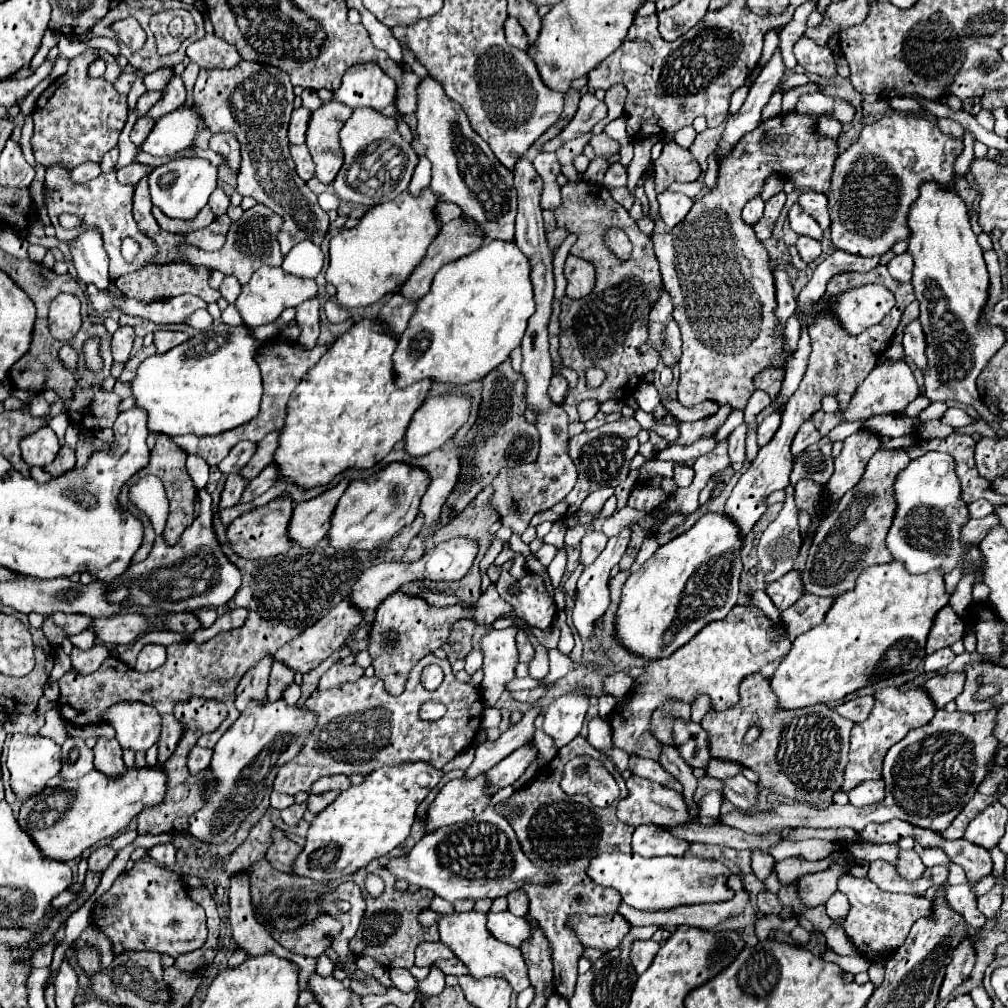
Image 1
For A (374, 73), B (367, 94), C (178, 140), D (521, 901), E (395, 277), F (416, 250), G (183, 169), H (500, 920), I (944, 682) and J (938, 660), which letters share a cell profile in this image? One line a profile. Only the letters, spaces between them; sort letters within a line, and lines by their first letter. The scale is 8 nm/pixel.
A B
C
D
E F
G
H
I
J

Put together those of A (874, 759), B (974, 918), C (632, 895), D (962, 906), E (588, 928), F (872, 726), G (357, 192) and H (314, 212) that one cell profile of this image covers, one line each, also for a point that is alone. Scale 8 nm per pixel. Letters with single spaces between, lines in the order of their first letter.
A F
B D
C
E
G
H

